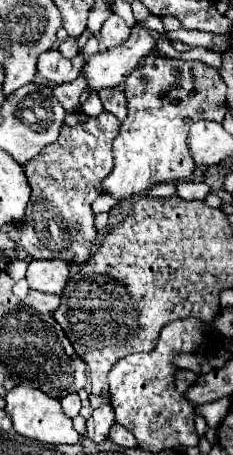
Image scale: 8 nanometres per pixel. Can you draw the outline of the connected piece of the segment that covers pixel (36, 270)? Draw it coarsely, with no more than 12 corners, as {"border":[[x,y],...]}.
{"border":[[34,259],[26,271],[32,289],[62,293],[70,265]]}

